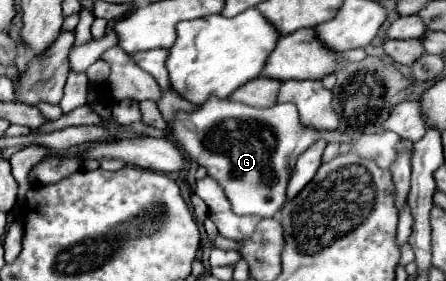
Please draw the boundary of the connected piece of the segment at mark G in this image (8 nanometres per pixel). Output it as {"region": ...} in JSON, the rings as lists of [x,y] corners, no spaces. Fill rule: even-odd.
{"region":[[[210,96],[192,112],[176,112],[168,124],[168,132],[172,134],[172,140],[182,146],[186,158],[206,168],[208,176],[224,188],[236,214],[252,214],[260,218],[274,218],[276,210],[284,206],[286,186],[298,156],[318,140],[350,144],[352,152],[374,160],[384,170],[390,168],[402,150],[402,140],[394,132],[380,132],[358,138],[344,136],[340,130],[316,132],[300,124],[294,104],[252,108],[248,104],[222,100],[216,96]]]}

